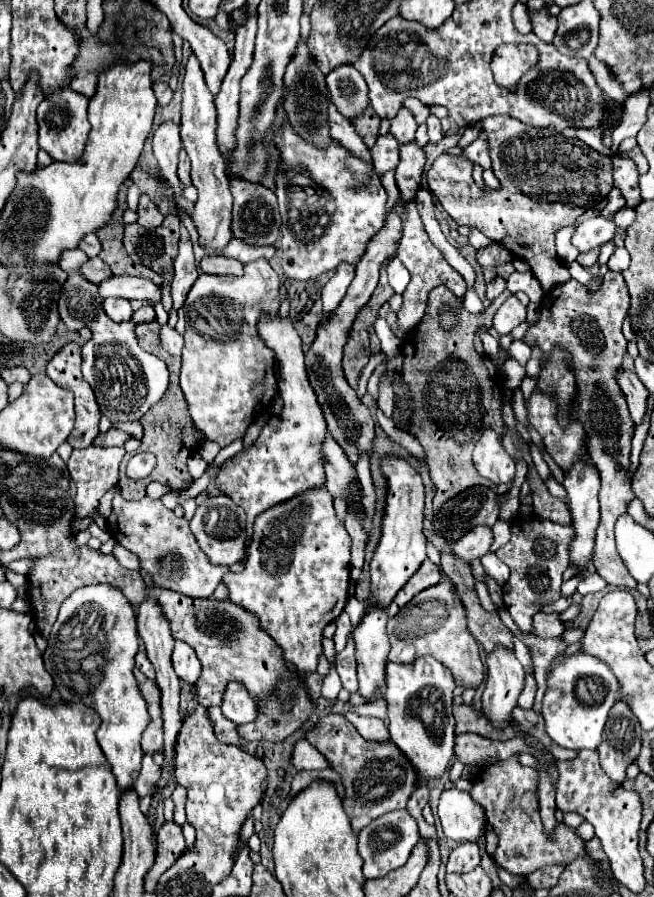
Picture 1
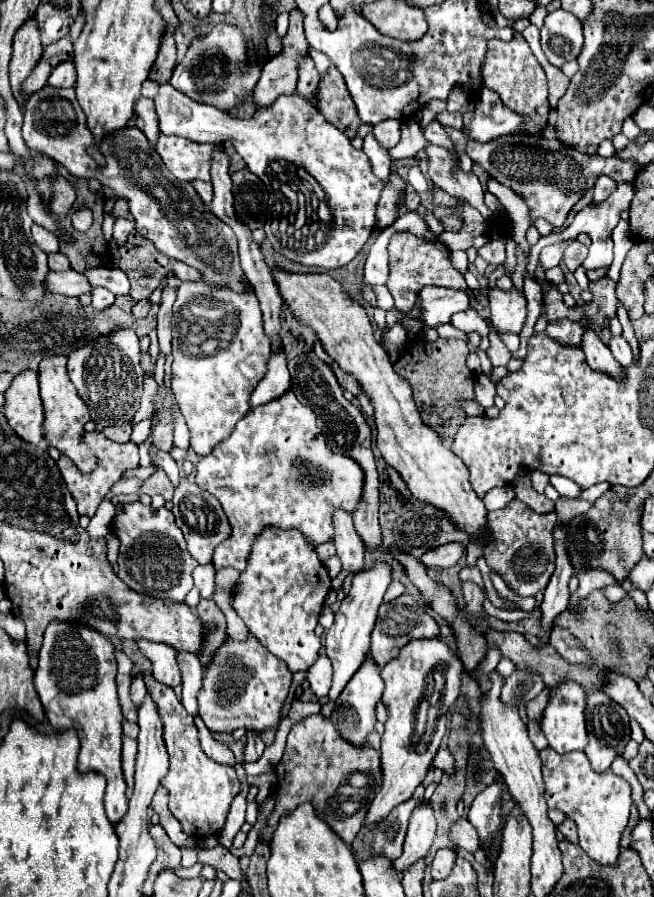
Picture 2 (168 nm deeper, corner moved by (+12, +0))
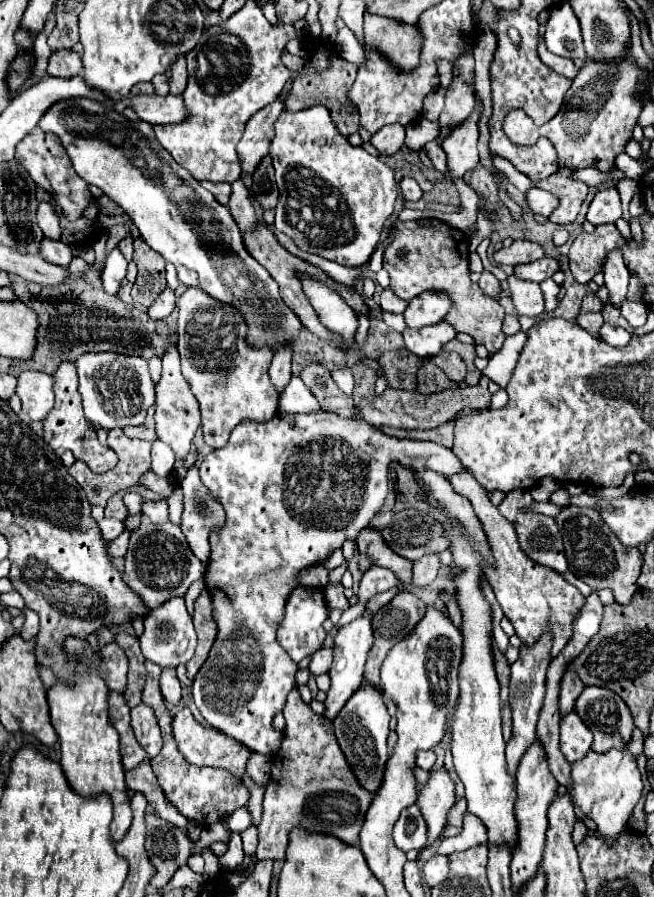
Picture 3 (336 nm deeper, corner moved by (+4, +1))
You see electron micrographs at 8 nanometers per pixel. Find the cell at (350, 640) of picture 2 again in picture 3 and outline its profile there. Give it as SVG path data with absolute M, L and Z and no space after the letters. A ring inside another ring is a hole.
M363 612L357 620L341 626L335 634L335 646L333 646L333 652L335 652L335 658L333 658L333 664L331 664L331 670L329 670L329 676L331 676L331 688L327 692L327 700L325 700L325 706L327 706L327 718L333 720L337 716L337 712L343 708L343 704L351 698L351 694L363 684L363 670L365 670L365 662L367 662L367 654L373 646L373 612Z

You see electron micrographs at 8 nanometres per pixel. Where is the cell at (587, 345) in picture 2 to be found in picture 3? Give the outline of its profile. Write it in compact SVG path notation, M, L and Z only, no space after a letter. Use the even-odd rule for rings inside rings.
M587 314L587 316L579 316L579 320L577 320L577 324L581 326L581 328L585 328L593 338L597 338L597 340L601 340L601 336L599 336L599 328L603 326L603 316L601 314Z

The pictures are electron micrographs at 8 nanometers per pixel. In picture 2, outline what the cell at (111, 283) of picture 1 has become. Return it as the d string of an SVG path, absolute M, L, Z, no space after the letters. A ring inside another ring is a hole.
M73 269L71 271L63 271L63 273L49 271L45 285L47 285L47 291L61 293L61 295L67 295L67 297L81 297L83 293L93 291L89 281L81 273L77 273Z

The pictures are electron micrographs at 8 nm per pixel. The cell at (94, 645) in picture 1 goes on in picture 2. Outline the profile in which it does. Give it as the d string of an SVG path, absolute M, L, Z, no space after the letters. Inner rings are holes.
M53 621L43 637L43 647L39 651L39 667L35 671L35 689L41 699L41 705L45 713L49 713L49 723L57 733L63 733L67 729L77 729L81 747L79 747L79 761L77 761L77 771L79 773L101 773L107 779L107 791L105 791L105 811L107 819L115 825L123 815L127 813L127 797L125 797L125 779L121 771L121 723L123 723L123 713L117 701L117 685L115 685L115 675L117 675L117 661L113 657L113 643L77 623L59 623Z

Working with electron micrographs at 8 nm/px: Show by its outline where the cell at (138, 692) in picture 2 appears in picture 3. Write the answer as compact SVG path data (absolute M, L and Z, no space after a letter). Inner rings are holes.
M145 702L135 706L131 710L131 724L133 724L135 736L137 736L139 744L145 748L147 756L155 758L163 746L163 738L161 738L161 730L159 730L153 708Z

